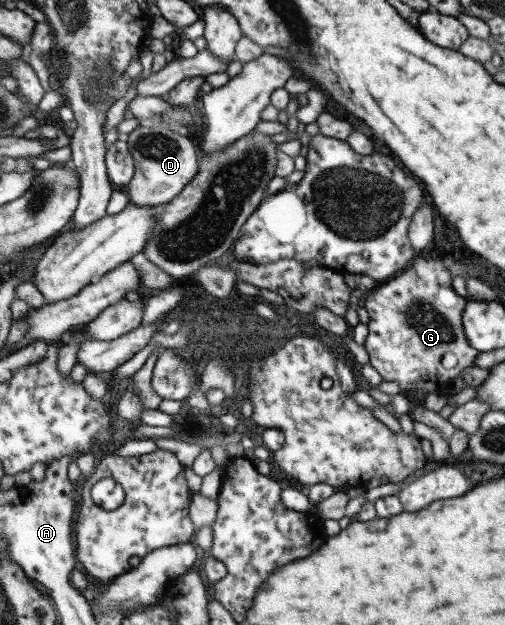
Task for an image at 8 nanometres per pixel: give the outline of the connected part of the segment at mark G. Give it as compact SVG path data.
M421 252L402 270L401 275L375 286L362 298L362 306L369 316L364 346L369 354L370 364L381 375L381 380L397 381L401 393L407 395L411 403L423 404L421 393L424 393L424 397L435 393L441 383L453 381L463 369L475 365L475 358L479 355L479 351L473 349L465 337L462 313L467 301L455 293L452 278L452 273L443 261L431 258L427 252Z

